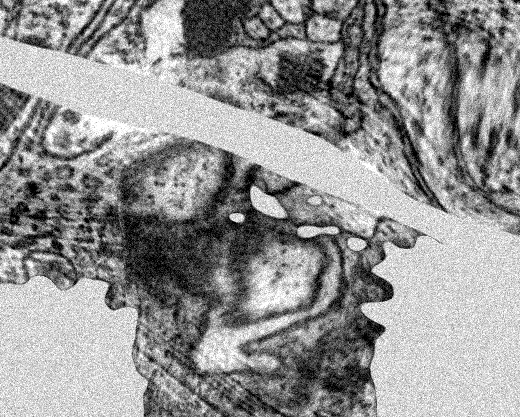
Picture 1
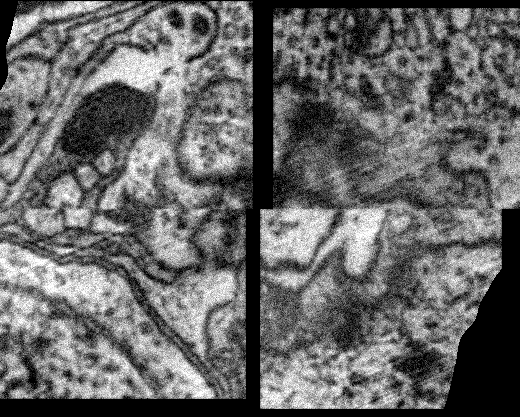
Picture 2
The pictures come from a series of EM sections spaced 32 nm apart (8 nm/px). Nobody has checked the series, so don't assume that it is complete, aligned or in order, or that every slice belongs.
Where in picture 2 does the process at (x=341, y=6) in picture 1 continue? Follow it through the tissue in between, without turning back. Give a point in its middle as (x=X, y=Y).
(x=43, y=214)

